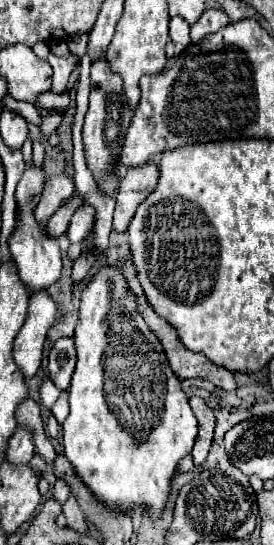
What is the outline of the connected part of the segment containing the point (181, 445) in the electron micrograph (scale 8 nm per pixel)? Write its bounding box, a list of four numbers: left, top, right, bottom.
[63,266,197,520]

